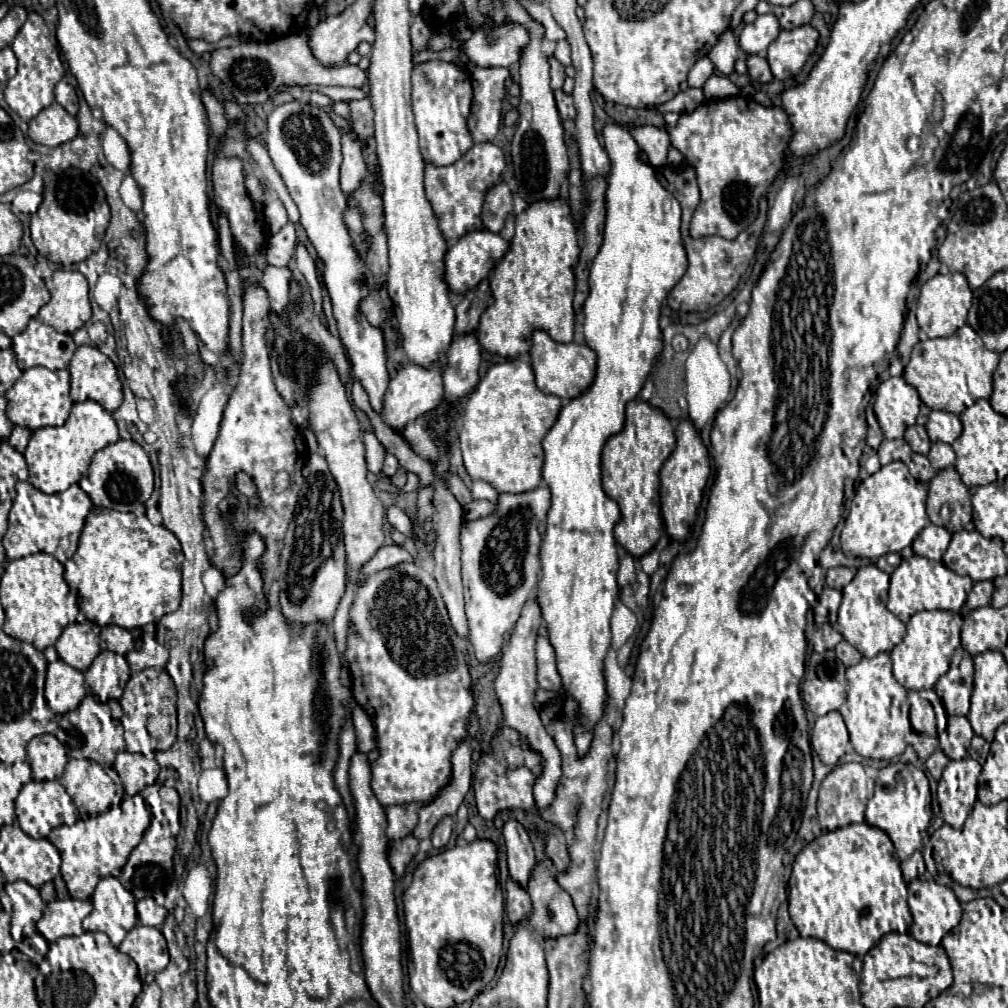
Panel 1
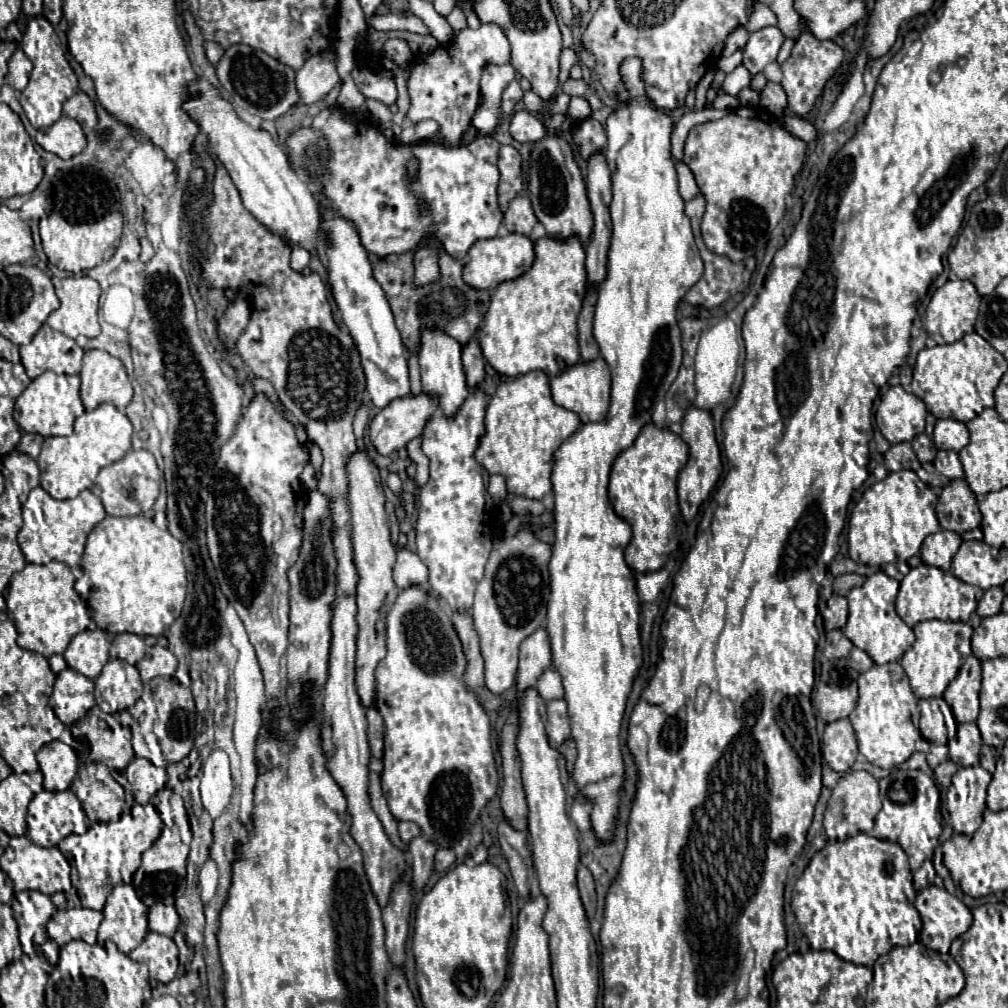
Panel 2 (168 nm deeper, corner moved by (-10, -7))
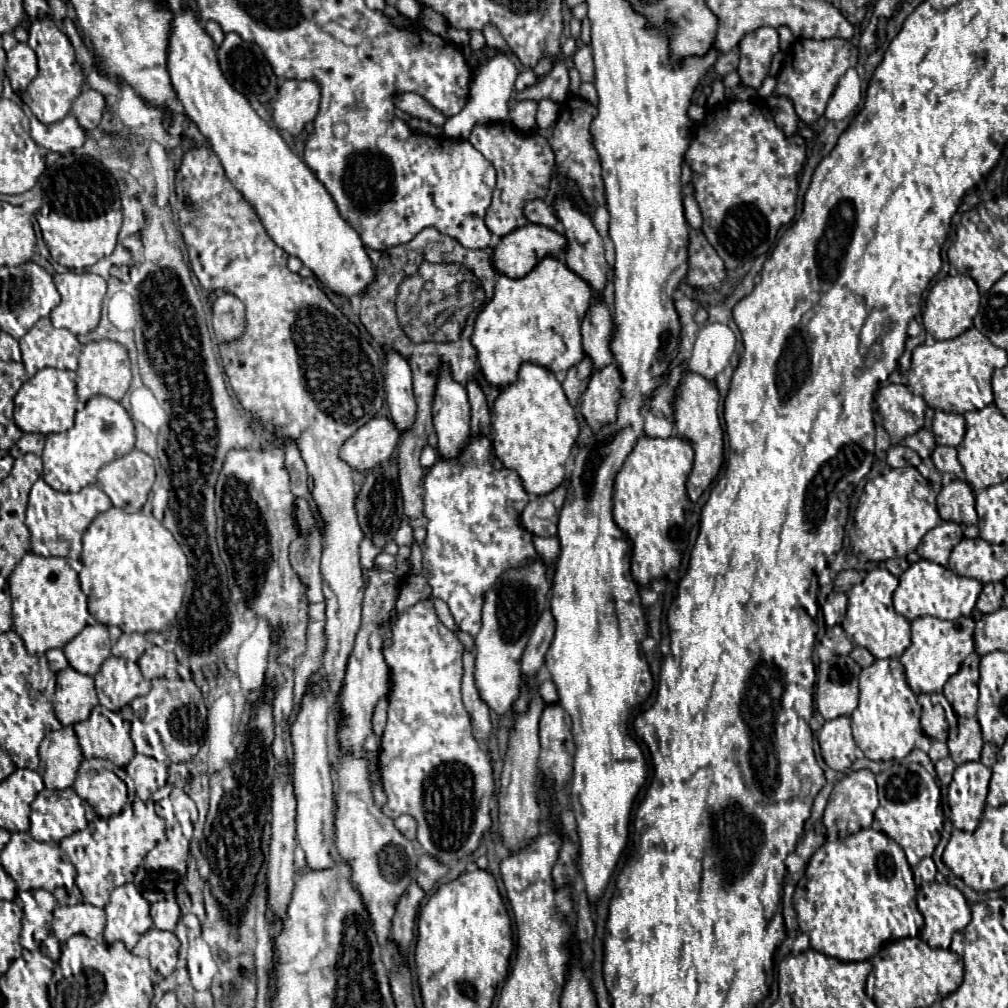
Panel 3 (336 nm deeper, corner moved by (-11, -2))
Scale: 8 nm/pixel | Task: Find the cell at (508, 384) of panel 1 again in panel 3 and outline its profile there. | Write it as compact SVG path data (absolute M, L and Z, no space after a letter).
M535 362L521 366L515 382L505 386L495 398L491 412L493 452L505 468L521 476L527 494L543 496L565 480L565 466L579 436L579 422L555 374Z

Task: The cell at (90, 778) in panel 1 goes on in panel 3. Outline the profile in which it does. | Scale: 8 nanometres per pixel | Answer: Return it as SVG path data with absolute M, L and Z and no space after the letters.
M83 760L73 790L97 812L96 818L121 814L132 806L125 782L111 770L107 760Z

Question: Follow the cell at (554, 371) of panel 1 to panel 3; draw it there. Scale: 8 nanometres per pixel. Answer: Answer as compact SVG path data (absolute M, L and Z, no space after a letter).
M611 362L595 370L587 380L585 390L579 392L579 412L595 432L617 420L619 386L621 378L617 366Z

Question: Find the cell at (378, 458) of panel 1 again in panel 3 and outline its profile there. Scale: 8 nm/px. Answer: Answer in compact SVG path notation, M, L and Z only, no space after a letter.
M407 516L401 518L399 530L397 530L397 534L395 534L395 542L397 542L399 546L411 546L411 544L413 544L413 528L411 528Z

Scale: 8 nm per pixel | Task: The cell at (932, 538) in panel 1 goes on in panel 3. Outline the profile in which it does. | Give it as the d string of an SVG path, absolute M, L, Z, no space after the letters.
M941 522L923 536L916 551L922 559L947 566L949 554L961 542L961 538L963 538L963 530L959 524Z

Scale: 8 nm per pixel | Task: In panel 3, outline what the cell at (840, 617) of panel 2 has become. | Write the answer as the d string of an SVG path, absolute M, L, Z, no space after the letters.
M831 592L824 605L821 606L824 620L831 627L840 624L847 611L848 598L844 593Z

